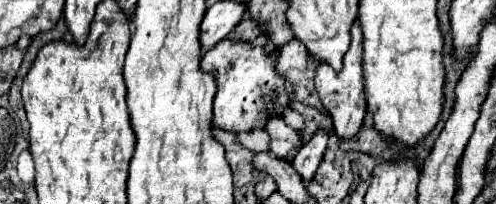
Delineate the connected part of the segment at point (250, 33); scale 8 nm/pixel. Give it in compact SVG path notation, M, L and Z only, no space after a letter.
M242 19L240 25L228 35L228 39L240 39L240 41L254 41L256 37L262 35L262 27L260 23L256 23L256 19Z

